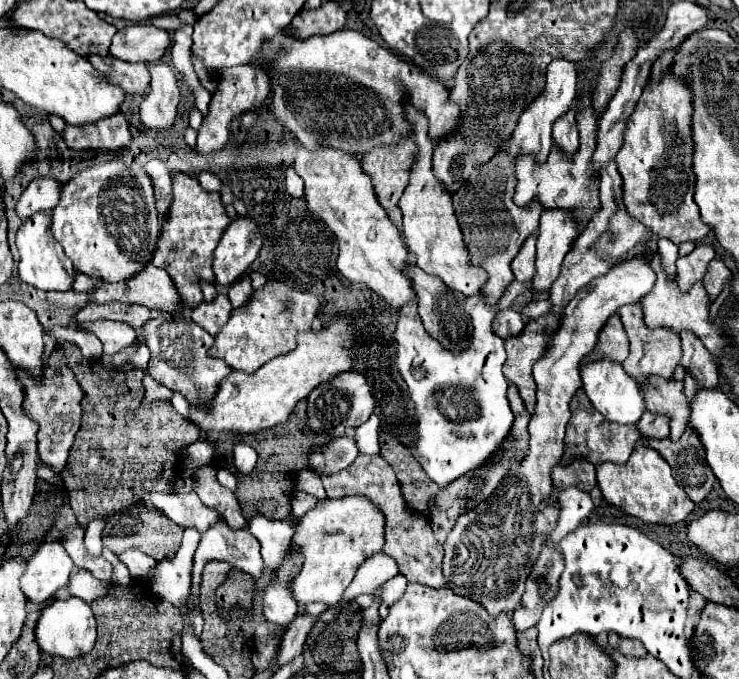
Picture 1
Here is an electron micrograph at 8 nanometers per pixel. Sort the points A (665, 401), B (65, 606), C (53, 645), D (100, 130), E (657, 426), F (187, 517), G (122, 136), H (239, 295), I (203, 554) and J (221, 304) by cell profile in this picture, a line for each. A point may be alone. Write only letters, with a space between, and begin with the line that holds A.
A
B C
D G
E
F
H
I
J

